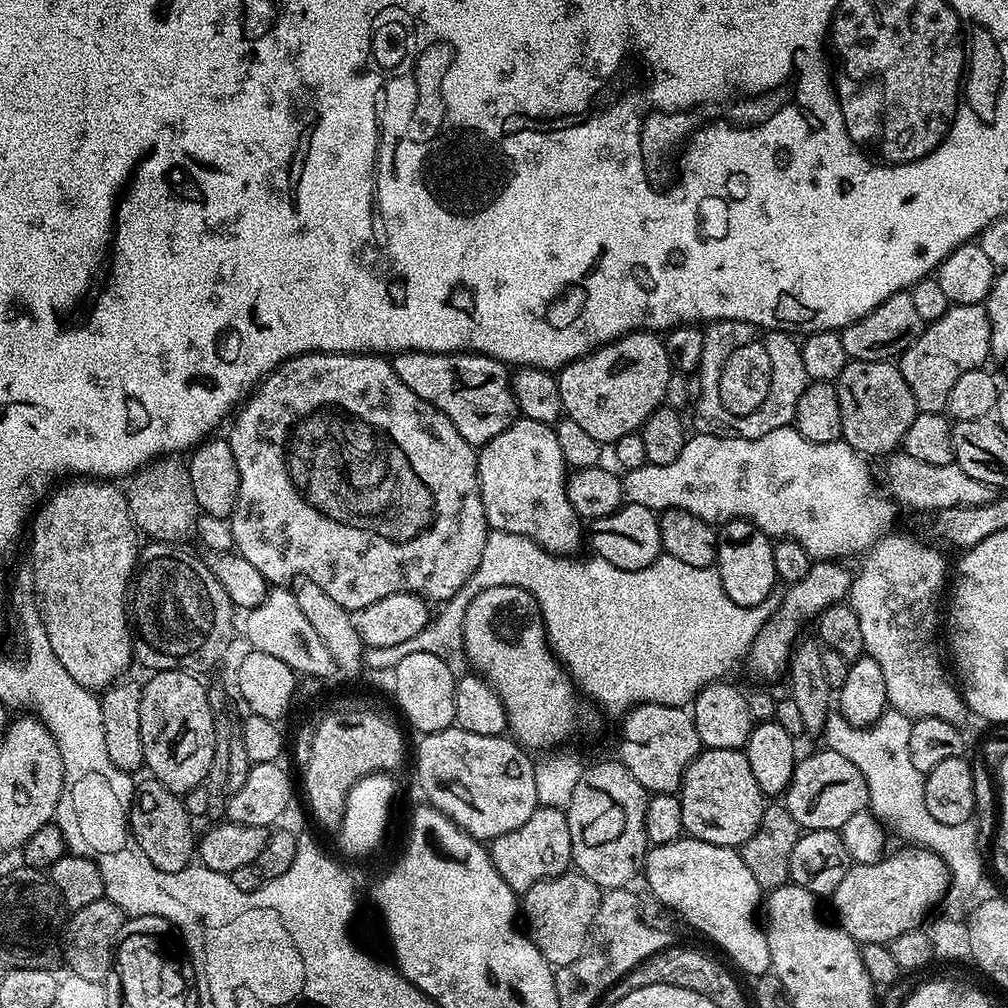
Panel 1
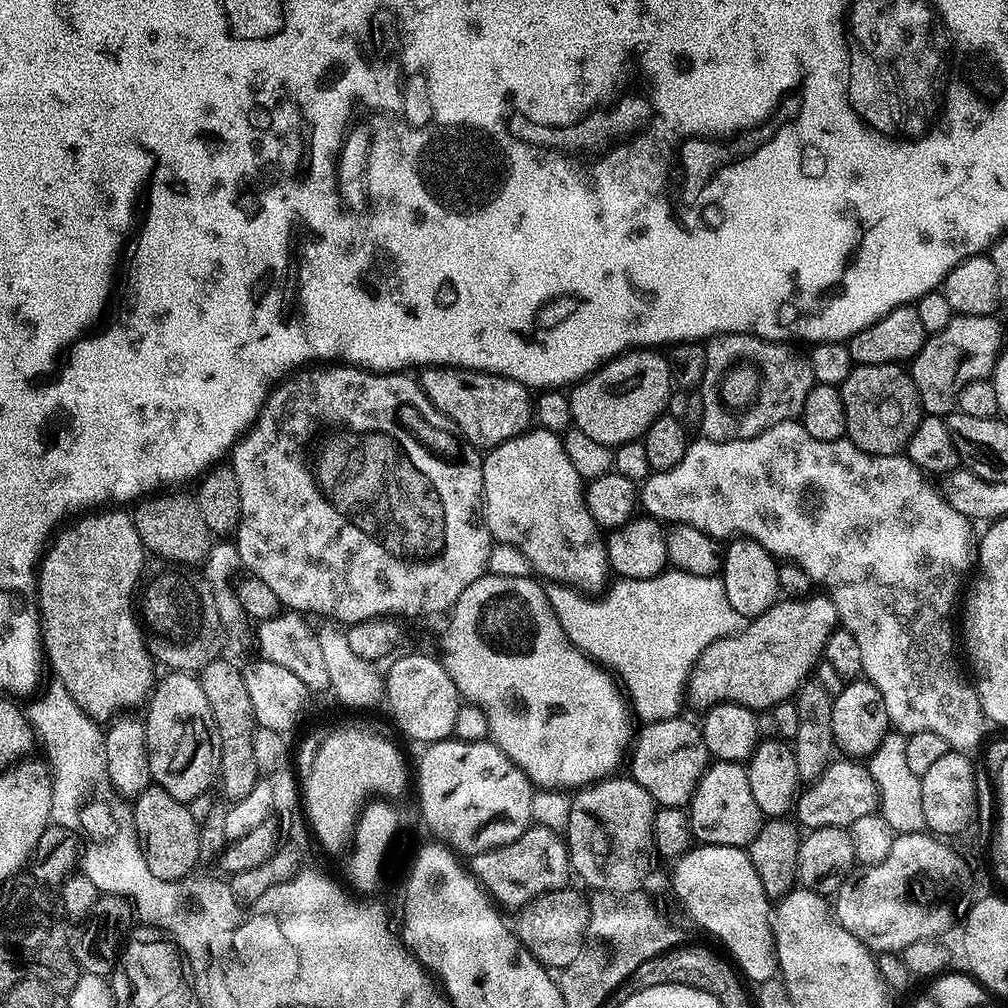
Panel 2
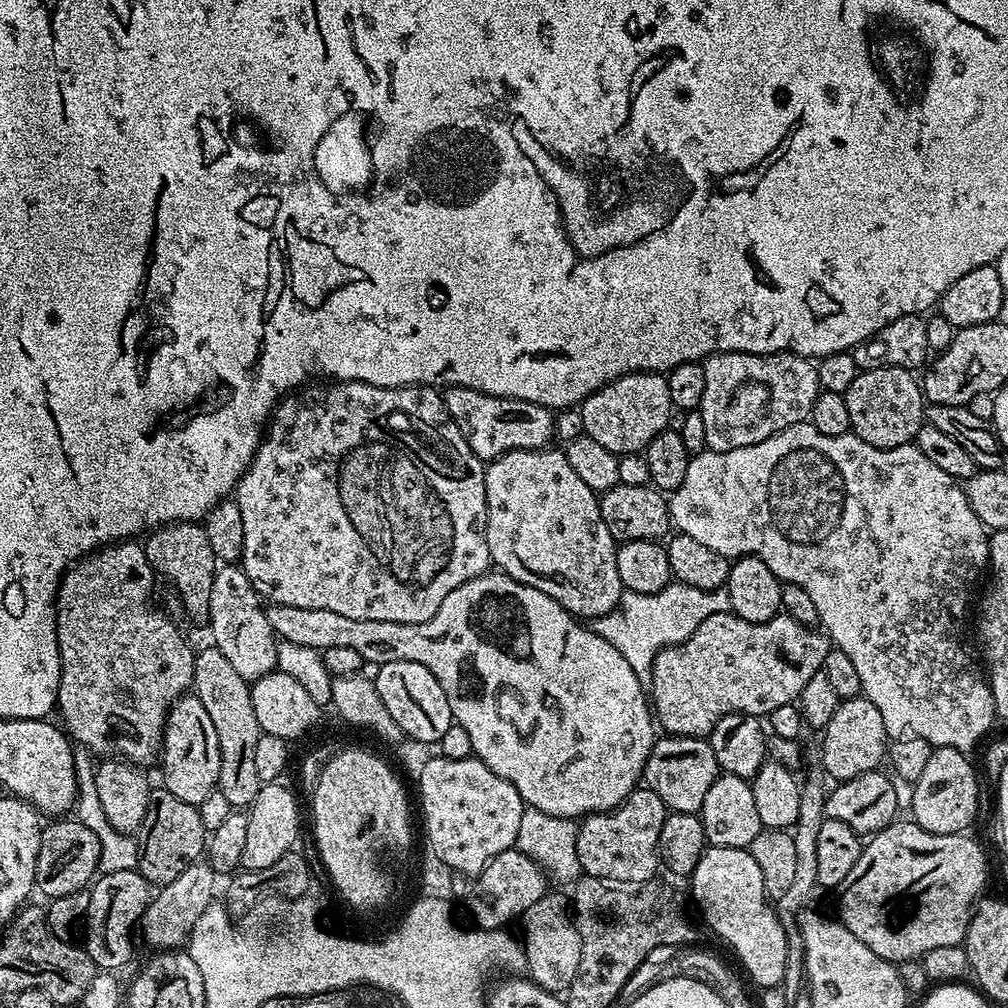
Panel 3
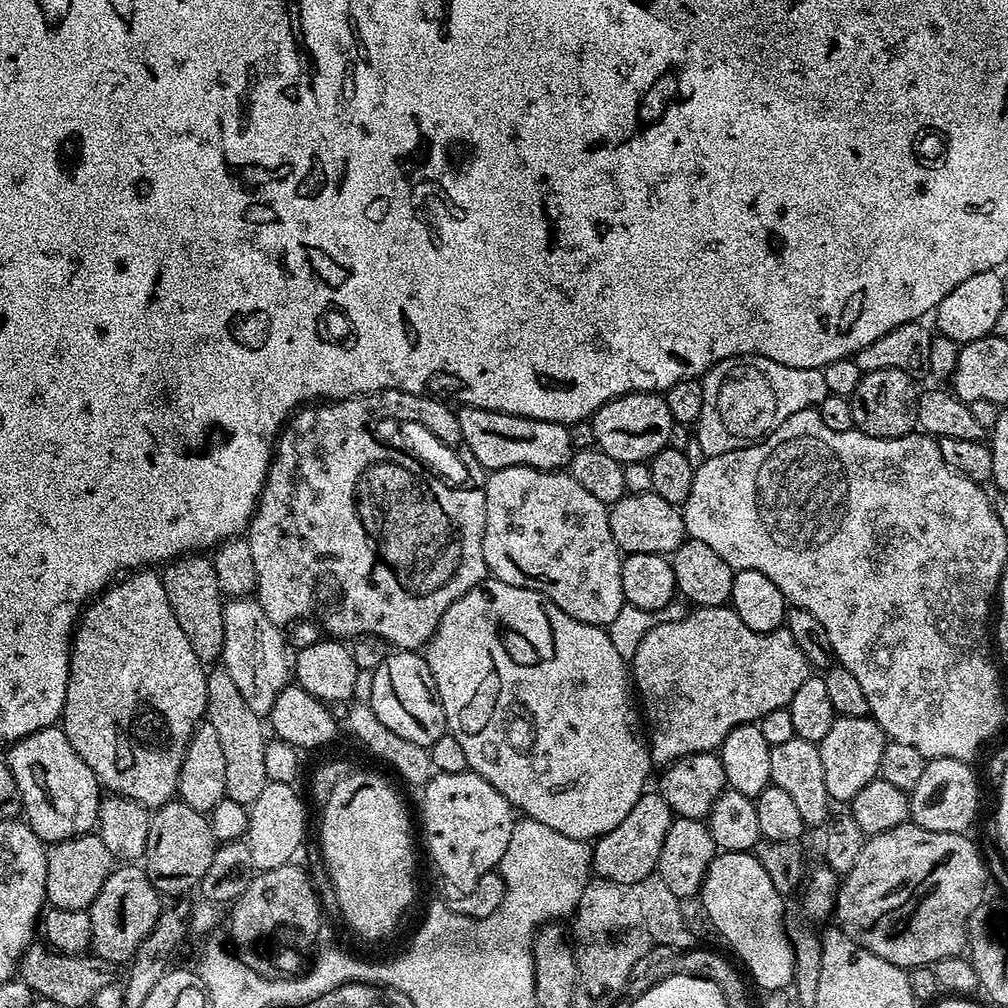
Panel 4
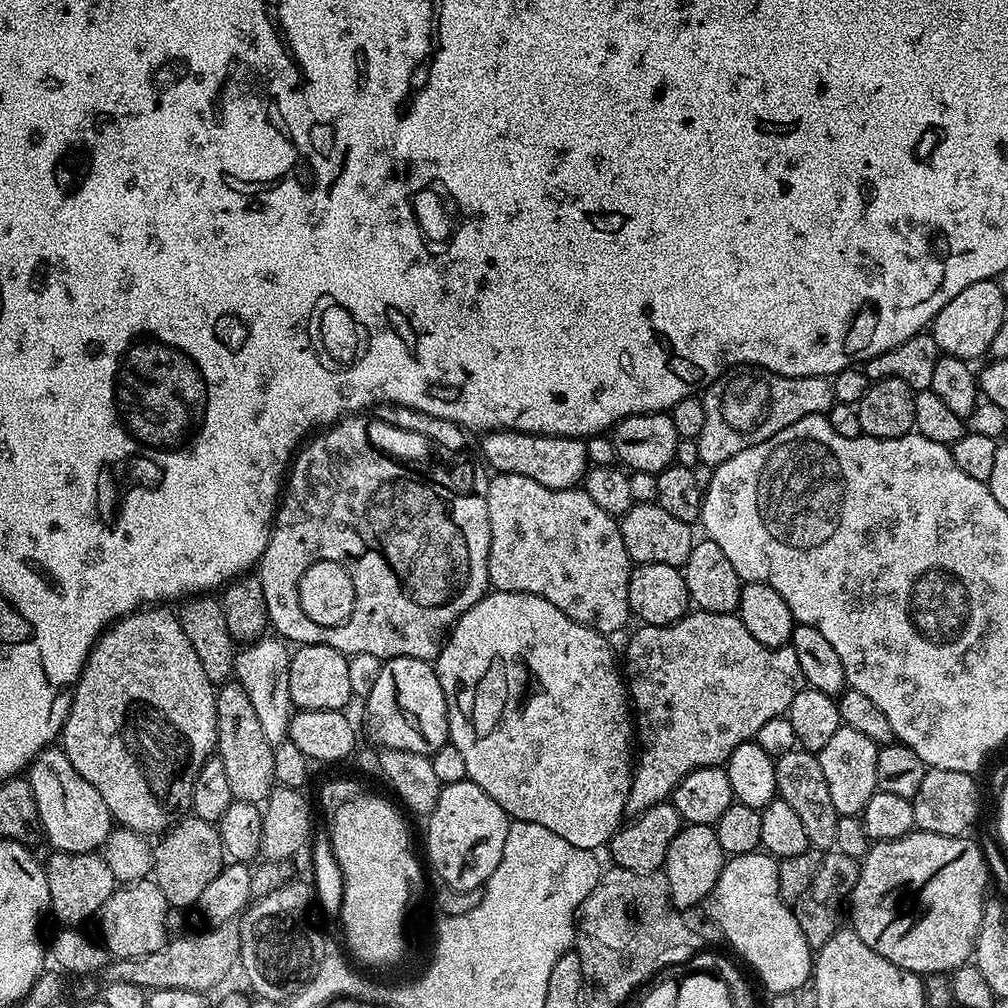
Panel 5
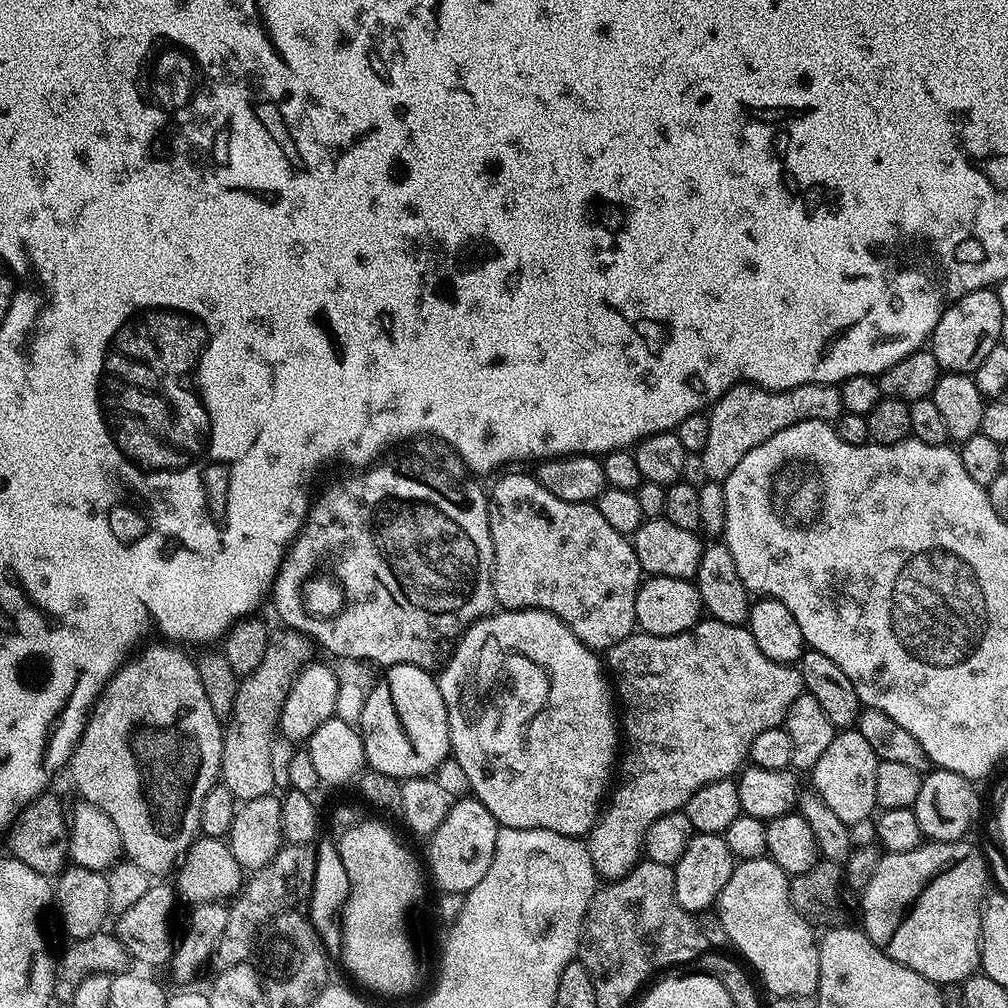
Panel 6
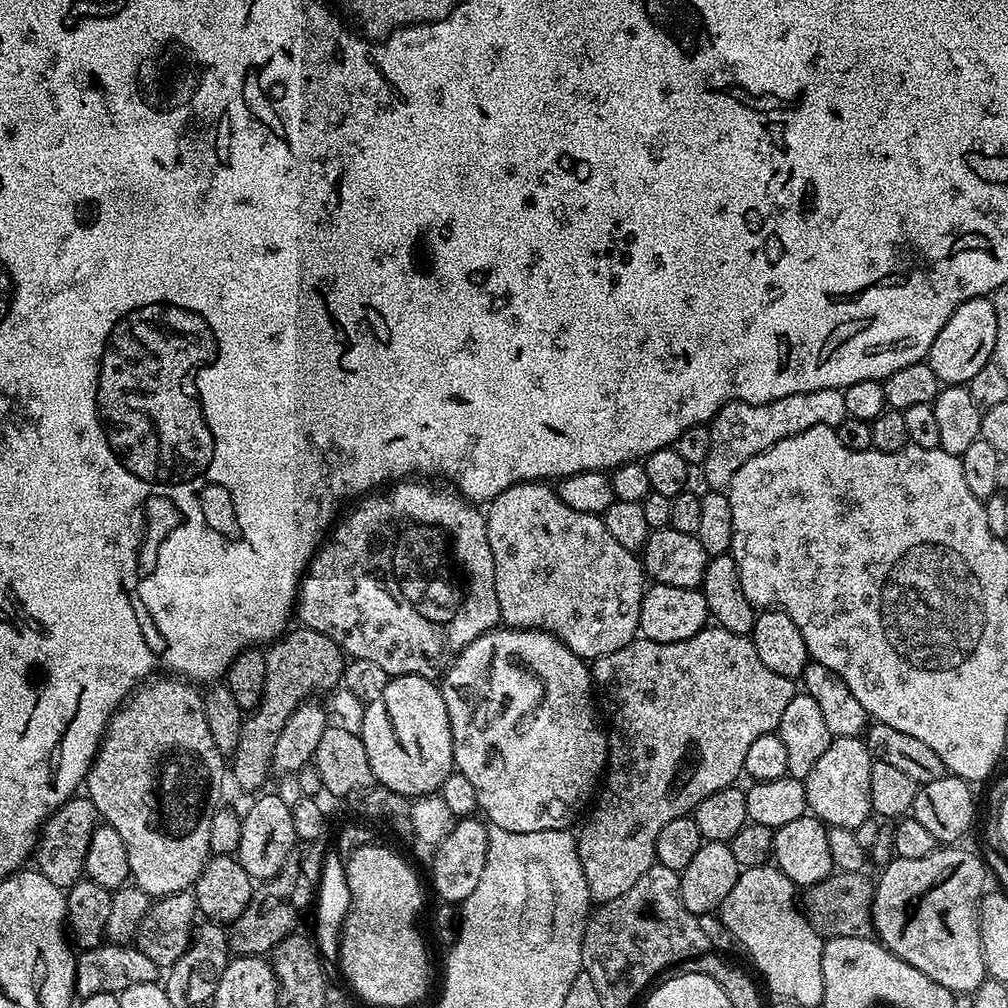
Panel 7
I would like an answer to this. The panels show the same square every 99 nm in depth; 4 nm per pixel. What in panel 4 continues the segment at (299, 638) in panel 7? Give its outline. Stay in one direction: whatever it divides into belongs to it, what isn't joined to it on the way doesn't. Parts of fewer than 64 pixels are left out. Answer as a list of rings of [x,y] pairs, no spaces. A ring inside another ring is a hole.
[[[216,666],[208,672],[208,681],[206,682],[206,722],[210,726],[214,726],[214,730],[218,734],[218,742],[222,742],[222,755],[226,758],[226,797],[227,799],[238,802],[245,806],[251,806],[258,798],[258,794],[262,794],[262,790],[270,781],[266,778],[266,765],[262,762],[262,754],[266,743],[266,735],[264,736],[264,728],[261,717],[251,712],[250,707],[246,706],[246,702],[239,696],[239,692],[234,681],[230,678],[230,674],[222,666]]]

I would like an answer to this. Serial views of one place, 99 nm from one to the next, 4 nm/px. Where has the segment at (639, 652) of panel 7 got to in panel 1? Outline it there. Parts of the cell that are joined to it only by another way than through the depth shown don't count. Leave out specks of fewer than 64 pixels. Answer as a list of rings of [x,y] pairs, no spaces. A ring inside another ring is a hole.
[[[817,560],[810,566],[802,582],[793,584],[787,589],[788,593],[785,594],[784,601],[780,605],[778,603],[775,605],[772,615],[762,626],[762,630],[754,638],[752,648],[748,651],[746,664],[752,667],[754,675],[761,676],[764,680],[785,675],[792,658],[792,650],[802,636],[800,627],[807,620],[815,621],[830,605],[841,603],[852,589],[853,573],[847,572],[842,565],[843,563],[834,560]]]

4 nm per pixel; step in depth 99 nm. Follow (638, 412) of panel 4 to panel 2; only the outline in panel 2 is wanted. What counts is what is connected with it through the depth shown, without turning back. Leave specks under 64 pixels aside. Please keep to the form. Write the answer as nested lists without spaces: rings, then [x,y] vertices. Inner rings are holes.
[[[629,350],[623,352],[620,356],[609,360],[607,364],[597,368],[595,372],[591,372],[580,383],[571,385],[567,398],[570,402],[570,414],[574,427],[582,430],[582,434],[594,438],[594,442],[602,442],[609,446],[641,439],[645,430],[659,416],[665,415],[668,399],[674,391],[668,356],[664,354],[659,356],[658,353],[659,351],[656,350]]]

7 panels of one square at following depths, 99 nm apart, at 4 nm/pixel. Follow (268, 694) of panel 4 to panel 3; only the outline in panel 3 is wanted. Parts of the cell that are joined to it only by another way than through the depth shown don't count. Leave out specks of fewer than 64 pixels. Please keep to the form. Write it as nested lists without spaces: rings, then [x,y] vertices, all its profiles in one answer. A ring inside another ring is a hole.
[[[228,562],[217,567],[209,608],[211,641],[244,680],[253,684],[258,678],[277,669],[278,637],[268,622],[261,597],[254,590],[241,565]]]

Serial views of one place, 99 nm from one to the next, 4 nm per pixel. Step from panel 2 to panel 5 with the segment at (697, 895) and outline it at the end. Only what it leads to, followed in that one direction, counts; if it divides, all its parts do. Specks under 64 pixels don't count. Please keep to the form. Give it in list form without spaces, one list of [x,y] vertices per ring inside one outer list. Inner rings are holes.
[[[763,850],[750,854],[733,856],[725,863],[722,874],[706,901],[706,909],[712,915],[720,932],[732,943],[732,948],[760,975],[760,980],[769,988],[769,993],[793,992],[805,987],[811,981],[814,971],[814,949],[808,945],[798,926],[796,913],[786,905],[785,897],[780,894],[778,870],[780,865],[775,856],[769,856]]]

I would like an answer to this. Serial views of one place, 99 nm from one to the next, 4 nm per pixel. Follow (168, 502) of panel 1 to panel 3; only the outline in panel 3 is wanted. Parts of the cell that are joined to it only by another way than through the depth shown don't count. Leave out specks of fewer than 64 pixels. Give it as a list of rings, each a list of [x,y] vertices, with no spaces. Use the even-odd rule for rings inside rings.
[[[176,521],[155,529],[146,539],[142,547],[153,571],[159,577],[167,576],[174,584],[185,612],[192,619],[205,623],[209,619],[210,592],[218,561],[203,525],[195,521]]]

